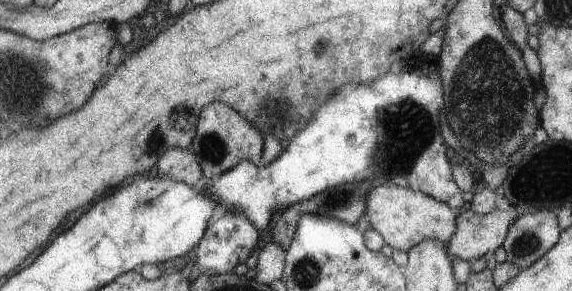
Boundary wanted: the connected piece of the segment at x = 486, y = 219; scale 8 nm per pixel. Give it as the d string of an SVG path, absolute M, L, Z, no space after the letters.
M515 208L493 210L479 215L470 209L457 217L454 232L450 235L446 246L447 257L454 259L477 259L483 253L489 255L506 239L507 228L517 217Z

